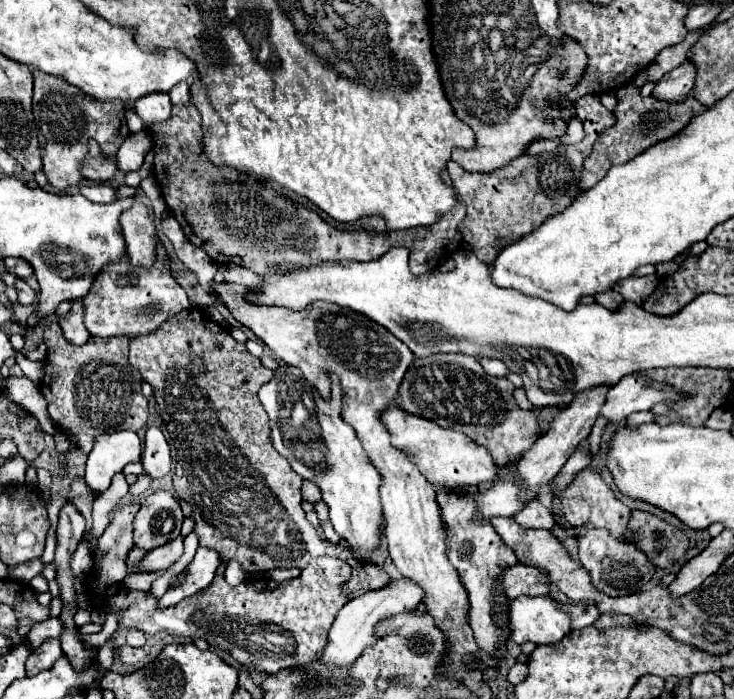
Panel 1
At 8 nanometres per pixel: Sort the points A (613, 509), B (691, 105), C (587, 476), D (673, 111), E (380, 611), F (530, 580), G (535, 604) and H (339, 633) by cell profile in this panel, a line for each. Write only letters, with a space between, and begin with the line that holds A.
A C
B D
E H
F
G

